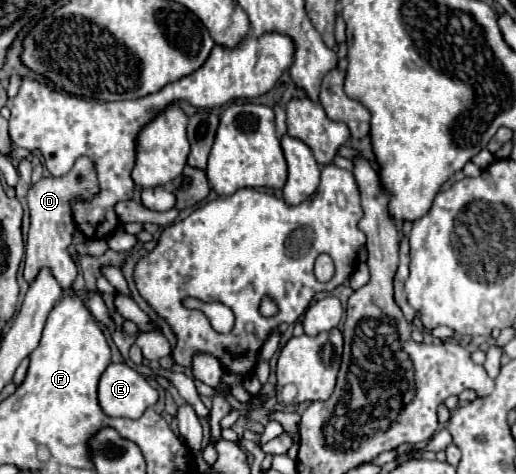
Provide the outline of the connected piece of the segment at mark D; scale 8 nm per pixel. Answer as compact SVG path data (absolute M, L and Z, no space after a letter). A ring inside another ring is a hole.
M89 157L77 159L73 169L63 177L43 177L41 181L33 183L27 193L29 213L31 213L31 227L25 247L25 279L31 283L37 277L37 271L41 267L51 267L55 279L61 283L61 287L69 289L77 277L77 267L69 255L71 235L77 231L73 221L73 201L91 201L99 193L99 179L95 165Z

